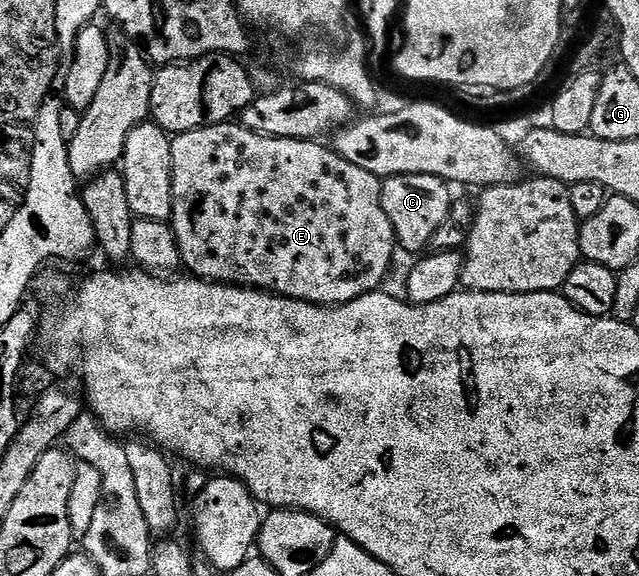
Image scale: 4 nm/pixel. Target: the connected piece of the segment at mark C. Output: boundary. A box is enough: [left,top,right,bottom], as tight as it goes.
[382,175,452,252]

